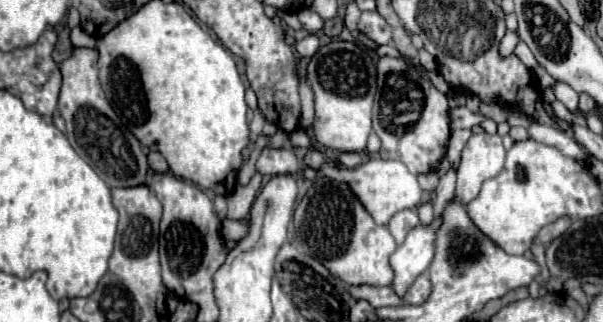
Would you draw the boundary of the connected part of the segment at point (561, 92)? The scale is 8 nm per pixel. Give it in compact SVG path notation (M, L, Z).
M557 82L557 86L555 86L553 90L555 90L555 96L557 96L559 102L563 102L571 112L577 110L577 100L579 100L579 96L577 96L577 92L575 92L571 86L567 86L565 82Z

